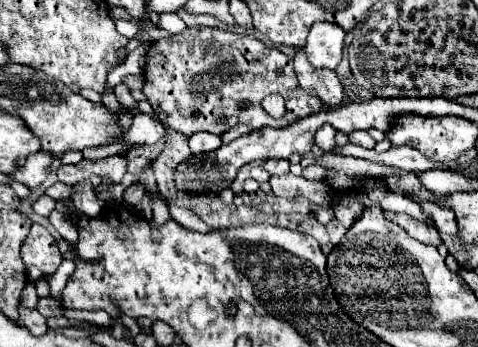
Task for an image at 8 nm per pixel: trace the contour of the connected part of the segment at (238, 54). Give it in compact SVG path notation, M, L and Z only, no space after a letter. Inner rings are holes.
M187 26L181 34L157 40L147 50L147 62L143 68L143 94L147 102L151 104L155 116L159 122L167 128L173 128L175 132L181 132L185 136L193 136L195 132L213 132L223 134L229 128L237 124L247 124L253 130L261 128L281 128L287 126L303 116L315 114L321 110L319 100L313 96L307 96L303 88L299 88L297 76L293 72L293 62L283 52L269 48L265 42L261 42L255 36L241 36L233 34L229 30L219 30L211 26ZM269 94L279 94L285 98L285 116L283 118L271 118L263 108L261 100ZM249 100L249 106L239 108L239 102Z

